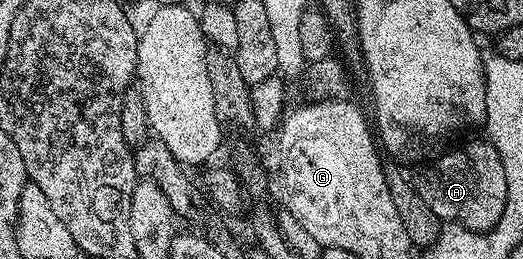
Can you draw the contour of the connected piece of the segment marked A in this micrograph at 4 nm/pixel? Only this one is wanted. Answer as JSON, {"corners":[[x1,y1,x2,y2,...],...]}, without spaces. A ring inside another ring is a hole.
{"corners":[[480,138,463,144,460,148,451,146,436,155,426,166,418,169,419,177,413,183,417,194,437,214,440,222,462,224,474,232,485,233,495,228,505,210,505,166,501,166,501,154,490,140]]}

